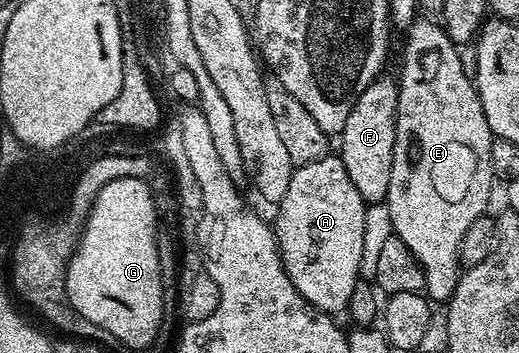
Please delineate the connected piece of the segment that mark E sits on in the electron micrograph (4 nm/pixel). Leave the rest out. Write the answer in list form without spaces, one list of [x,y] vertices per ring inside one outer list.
[[[428,16],[417,17],[411,26],[407,27],[406,34],[409,34],[408,43],[404,46],[404,59],[400,62],[400,74],[398,73],[398,112],[396,113],[396,139],[394,140],[394,168],[390,172],[390,188],[386,205],[390,208],[390,220],[392,221],[393,235],[416,257],[416,262],[420,265],[419,273],[422,275],[422,286],[427,297],[433,303],[444,304],[451,298],[456,280],[462,273],[460,264],[460,245],[462,236],[466,236],[466,228],[474,224],[486,213],[488,207],[488,197],[492,194],[492,165],[490,164],[490,144],[493,140],[493,132],[488,127],[488,121],[482,108],[480,94],[476,91],[476,83],[466,76],[462,70],[462,61],[459,60],[460,51],[450,40],[450,36],[444,31],[443,25],[439,21]]]

